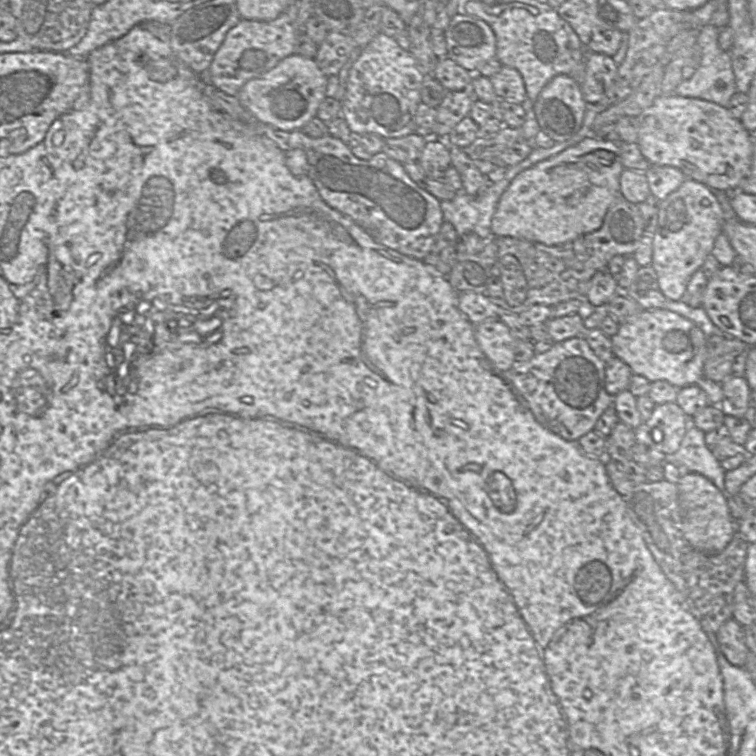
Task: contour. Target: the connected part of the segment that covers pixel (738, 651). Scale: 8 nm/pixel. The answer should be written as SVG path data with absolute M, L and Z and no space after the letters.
M731 618L722 624L716 635L727 660L736 667L744 667L749 649L745 643L743 626Z

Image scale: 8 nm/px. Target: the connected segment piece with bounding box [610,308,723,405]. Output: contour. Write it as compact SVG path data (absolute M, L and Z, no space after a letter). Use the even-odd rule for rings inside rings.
M663 308L644 309L635 316L623 321L619 326L618 332L610 338L614 356L625 362L634 374L641 375L650 382L664 380L677 388L697 385L706 392L711 405L719 405L721 403L723 398L722 384L707 379L703 372L708 337L691 320Z

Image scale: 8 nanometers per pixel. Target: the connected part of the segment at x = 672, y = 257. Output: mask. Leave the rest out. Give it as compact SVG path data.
M691 178L660 203L658 225L653 235L654 268L663 295L679 301L692 275L701 269L711 253L716 238L722 233L725 214L711 189Z

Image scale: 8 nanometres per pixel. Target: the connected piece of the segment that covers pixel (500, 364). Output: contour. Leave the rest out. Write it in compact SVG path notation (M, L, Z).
M489 318L474 327L474 336L491 364L501 372L510 370L515 362L516 339L499 318Z

